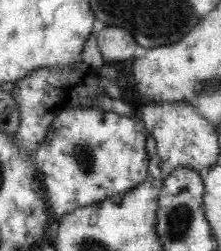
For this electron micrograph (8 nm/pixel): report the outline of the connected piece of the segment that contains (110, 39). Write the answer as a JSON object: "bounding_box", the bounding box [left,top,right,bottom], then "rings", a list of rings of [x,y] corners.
{"bounding_box":[96,26,137,63],"rings":[[[105,26],[96,33],[98,47],[100,48],[103,59],[108,63],[119,62],[129,59],[137,51],[137,41],[129,30],[121,27]]]}

